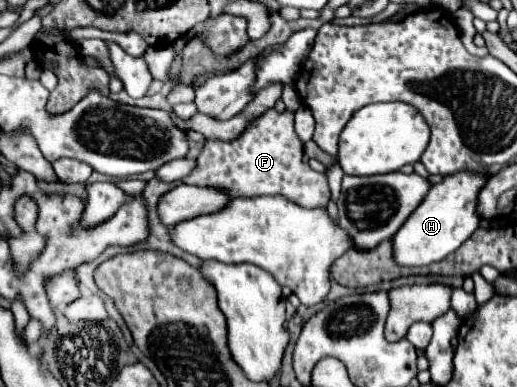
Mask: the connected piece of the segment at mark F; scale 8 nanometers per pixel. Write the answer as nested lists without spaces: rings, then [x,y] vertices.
[[[268,110],[264,116],[254,120],[238,140],[208,140],[204,152],[196,160],[196,168],[184,176],[182,182],[224,188],[234,198],[278,194],[302,208],[326,208],[330,200],[326,174],[314,172],[306,162],[302,162],[302,154],[302,140],[294,130],[294,114],[288,110],[282,114]]]

